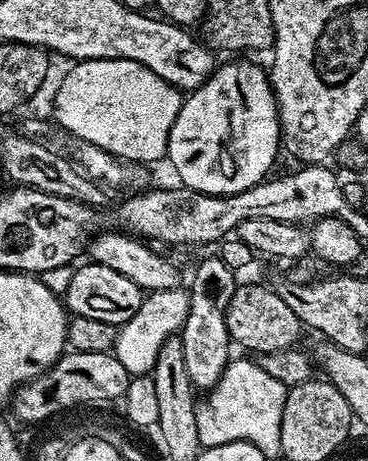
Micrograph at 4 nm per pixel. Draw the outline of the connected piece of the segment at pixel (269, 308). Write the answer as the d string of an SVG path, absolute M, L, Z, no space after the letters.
M242 282L235 289L235 297L231 297L231 305L227 305L225 314L227 333L234 344L237 343L257 355L270 355L281 349L287 349L298 342L303 325L295 313L291 313L287 301L277 295L272 286L260 287L257 283Z

